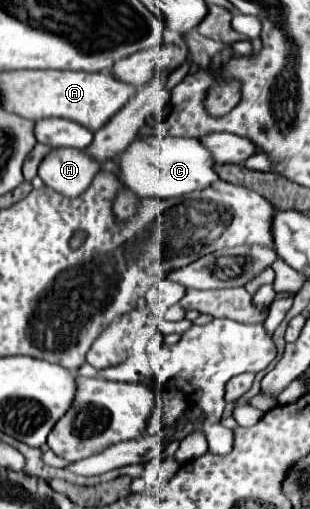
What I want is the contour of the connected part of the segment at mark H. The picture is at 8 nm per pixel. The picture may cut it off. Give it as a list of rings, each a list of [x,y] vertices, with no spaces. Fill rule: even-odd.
[[[53,148],[39,166],[39,176],[45,186],[59,190],[65,196],[79,196],[87,190],[93,176],[101,170],[101,162],[91,162],[83,150]]]

